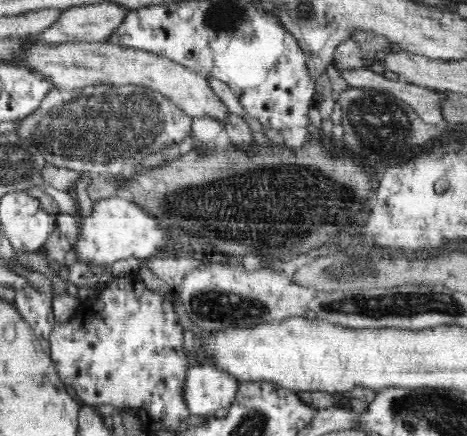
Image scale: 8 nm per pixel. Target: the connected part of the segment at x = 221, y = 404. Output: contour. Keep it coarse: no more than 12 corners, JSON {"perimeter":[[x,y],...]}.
{"perimeter":[[216,362],[192,366],[184,398],[192,414],[226,409],[240,381]]}

